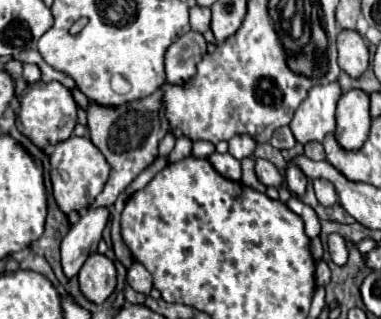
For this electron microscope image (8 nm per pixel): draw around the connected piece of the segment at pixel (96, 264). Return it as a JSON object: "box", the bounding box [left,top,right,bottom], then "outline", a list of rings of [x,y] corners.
{"box":[77,253,117,303],"outline":[[[93,253],[83,263],[77,279],[79,279],[81,293],[89,301],[103,303],[115,291],[117,271],[109,257],[101,255],[101,253]]]}

